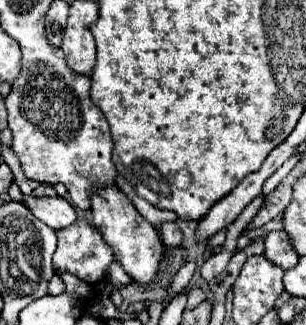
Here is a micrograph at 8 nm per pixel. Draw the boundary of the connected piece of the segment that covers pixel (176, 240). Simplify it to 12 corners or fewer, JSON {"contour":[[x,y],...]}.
{"contour":[[175,221],[161,223],[163,243],[181,245],[181,229]]}

